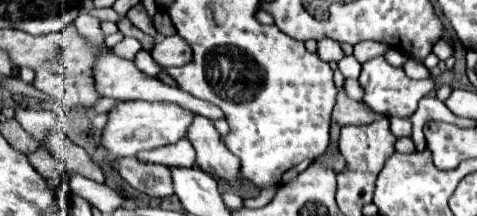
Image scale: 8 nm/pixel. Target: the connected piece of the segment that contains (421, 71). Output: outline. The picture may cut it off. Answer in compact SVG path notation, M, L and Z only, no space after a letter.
M409 59L405 65L403 65L405 73L411 77L411 79L425 79L425 77L431 77L431 71L423 65L423 63L417 63L413 59Z

